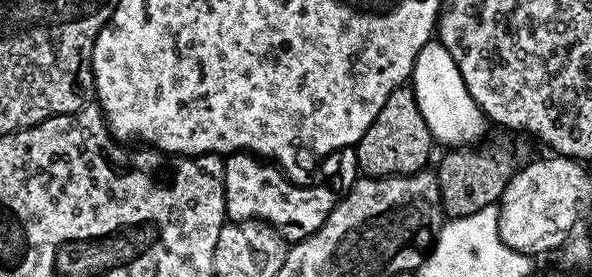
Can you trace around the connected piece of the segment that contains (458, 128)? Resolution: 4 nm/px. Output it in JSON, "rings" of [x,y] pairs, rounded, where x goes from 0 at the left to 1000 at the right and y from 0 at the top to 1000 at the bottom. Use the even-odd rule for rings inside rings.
{"rings":[[[725,144],[718,155],[718,170],[711,170],[691,303],[694,325],[701,332],[704,386],[711,386],[718,444],[725,444],[728,491],[742,523],[789,531],[818,505],[816,477],[826,462],[826,440],[816,419],[813,386],[806,386],[799,343],[792,343],[785,285],[779,285],[779,256],[772,256],[772,227],[765,227],[765,199],[752,184],[742,144]]]}

